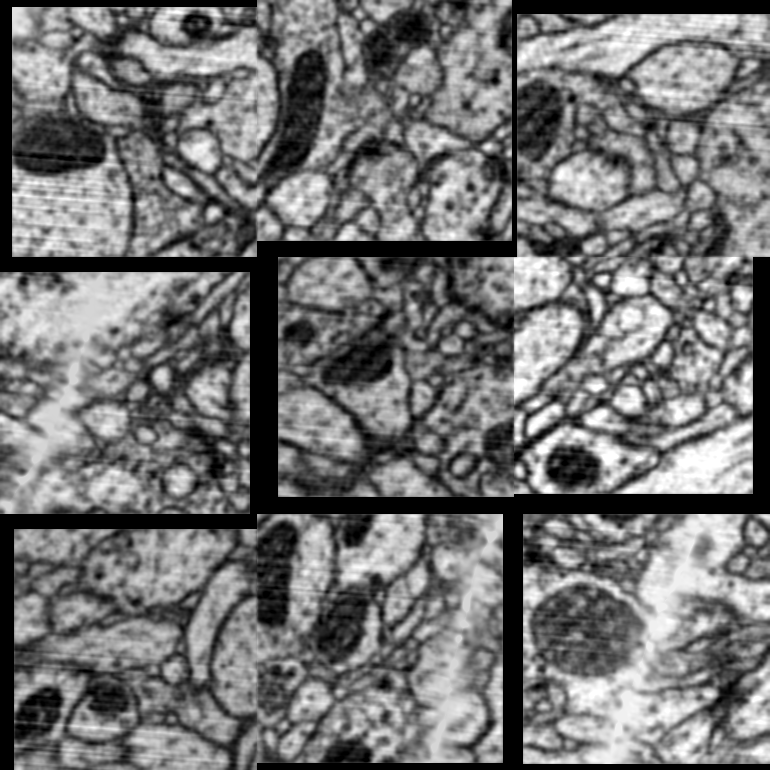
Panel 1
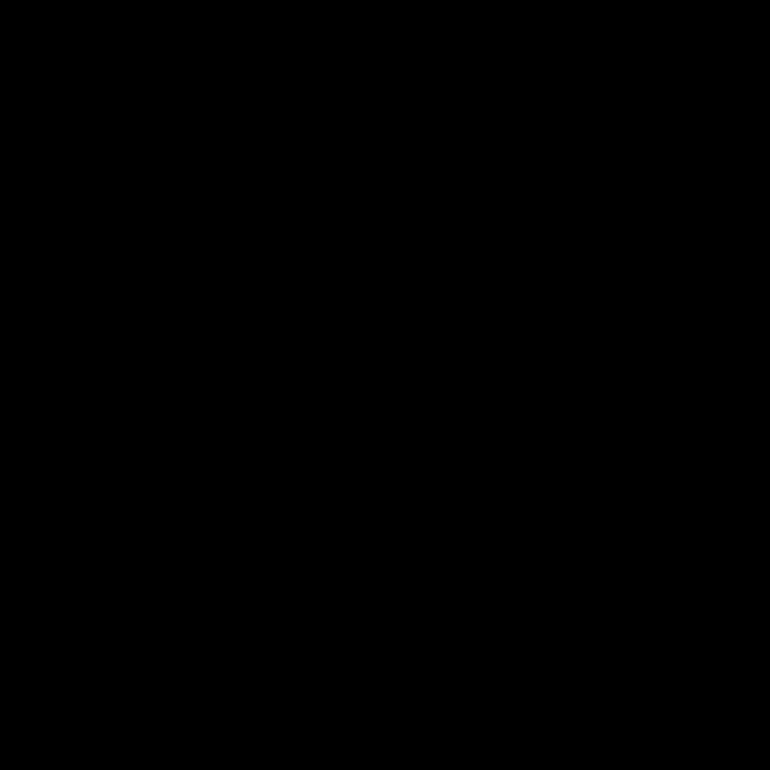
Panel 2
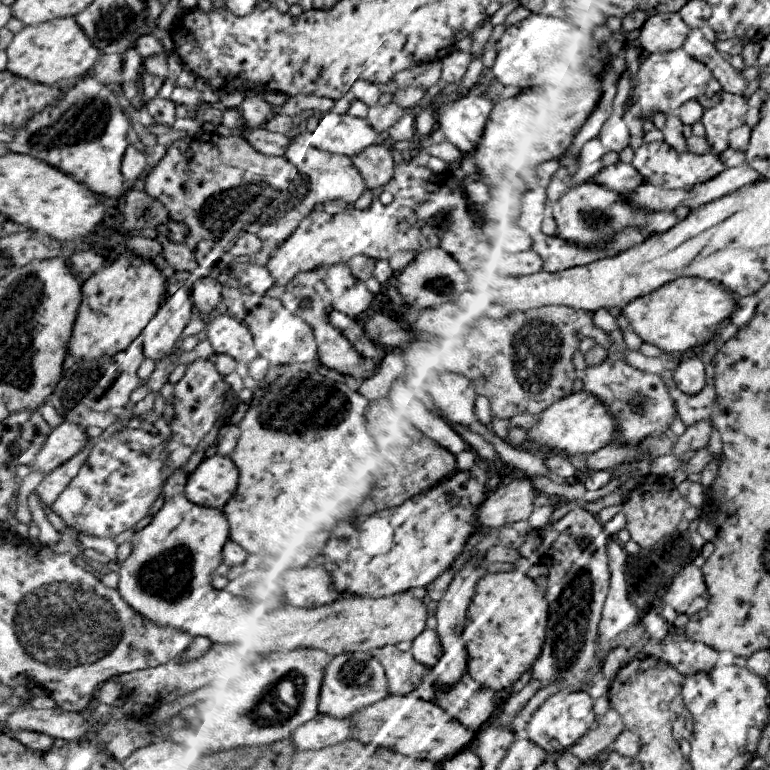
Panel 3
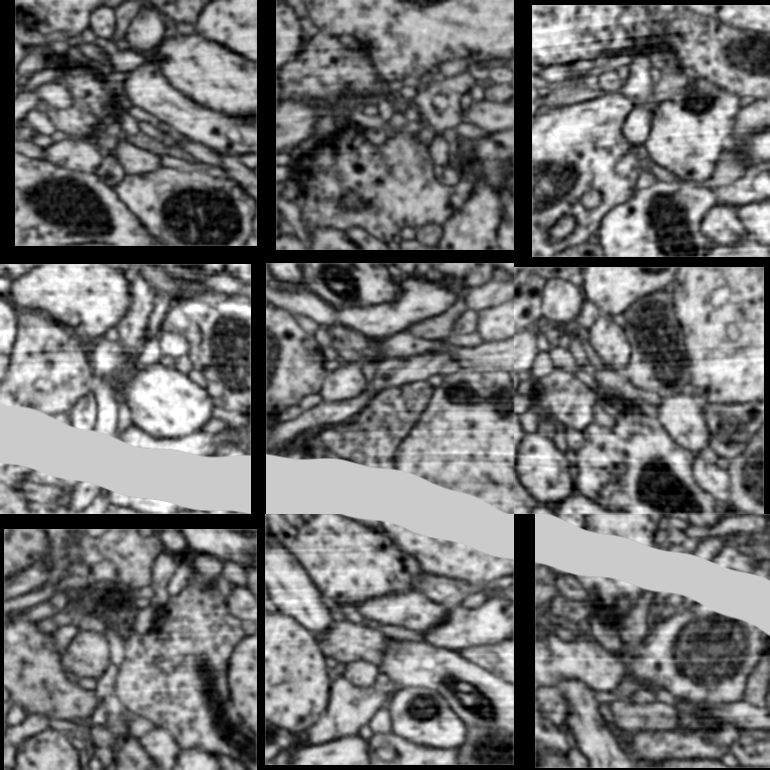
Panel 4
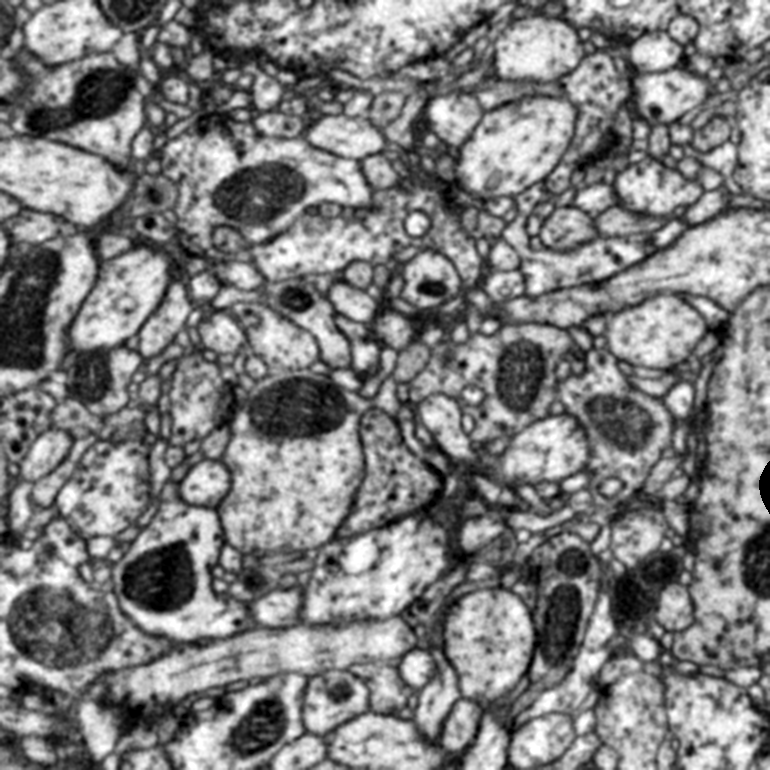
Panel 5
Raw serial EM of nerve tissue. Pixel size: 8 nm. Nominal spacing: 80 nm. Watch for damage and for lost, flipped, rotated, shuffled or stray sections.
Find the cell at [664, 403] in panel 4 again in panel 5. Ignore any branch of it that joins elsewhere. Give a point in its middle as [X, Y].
[56, 444]

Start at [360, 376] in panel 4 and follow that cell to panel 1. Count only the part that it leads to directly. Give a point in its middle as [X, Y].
[202, 150]

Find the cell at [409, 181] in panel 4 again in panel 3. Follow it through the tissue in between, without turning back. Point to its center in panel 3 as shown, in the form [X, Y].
[323, 241]

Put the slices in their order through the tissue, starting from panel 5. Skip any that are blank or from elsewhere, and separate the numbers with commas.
5, 3, 1, 4

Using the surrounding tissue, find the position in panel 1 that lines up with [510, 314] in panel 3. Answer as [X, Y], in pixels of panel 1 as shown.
[256, 73]

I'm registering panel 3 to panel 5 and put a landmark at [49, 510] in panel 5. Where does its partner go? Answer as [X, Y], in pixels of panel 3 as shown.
[52, 509]

